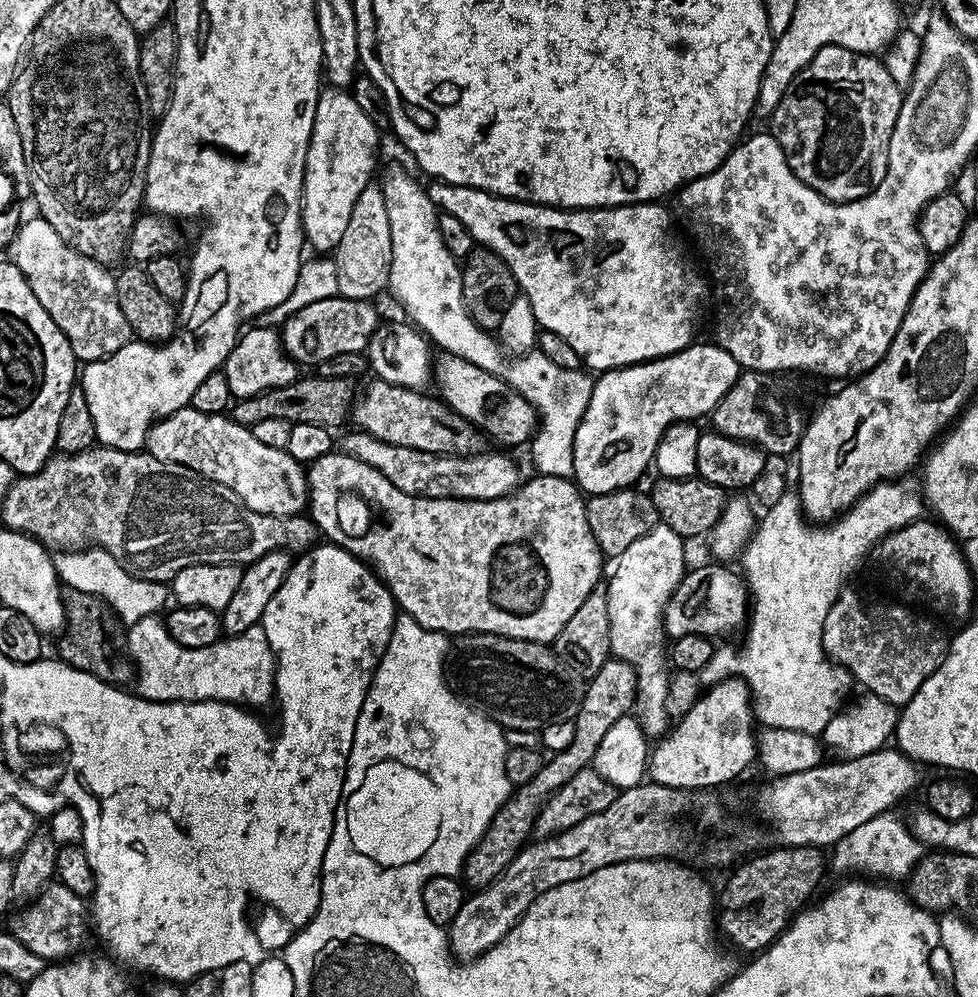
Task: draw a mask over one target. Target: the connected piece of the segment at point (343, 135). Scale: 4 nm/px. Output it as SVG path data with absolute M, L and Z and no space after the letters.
M331 86L325 87L321 91L316 109L314 110L314 126L312 127L312 137L310 138L310 146L306 154L306 166L304 167L304 201L300 203L300 227L304 230L304 238L309 249L317 248L317 253L328 254L331 253L337 246L338 242L342 242L342 234L346 230L347 224L350 223L350 214L354 211L354 202L358 202L358 194L362 194L362 190L366 190L368 184L373 183L375 174L378 172L378 164L376 168L376 155L380 152L380 138L382 132L376 128L374 122L367 116L365 110L358 106L351 91L334 88Z

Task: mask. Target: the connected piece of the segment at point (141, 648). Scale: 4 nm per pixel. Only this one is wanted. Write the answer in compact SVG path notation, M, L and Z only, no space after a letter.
M159 615L134 622L126 632L126 647L134 665L135 695L143 700L220 700L260 710L276 694L276 655L260 624L237 636L201 648L178 646Z

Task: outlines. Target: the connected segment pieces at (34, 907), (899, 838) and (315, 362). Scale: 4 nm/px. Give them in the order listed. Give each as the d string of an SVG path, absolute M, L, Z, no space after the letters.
M51 882L25 903L24 909L12 920L10 931L26 950L38 954L45 962L59 962L75 957L84 944L86 900L59 882Z
M889 810L870 818L870 822L862 822L855 830L850 830L834 845L830 852L830 864L844 874L859 874L864 878L879 878L881 881L894 879L903 881L912 875L917 862L926 855L925 845L917 840L911 827L896 817L895 811Z
M342 295L323 296L318 302L310 302L302 310L293 312L279 329L284 348L297 365L319 366L334 354L364 352L370 338L382 323L372 300L347 300Z

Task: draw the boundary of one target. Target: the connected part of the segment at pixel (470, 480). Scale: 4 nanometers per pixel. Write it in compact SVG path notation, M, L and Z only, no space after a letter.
M359 430L345 438L343 451L349 456L358 458L358 462L366 462L366 466L374 466L398 490L411 496L429 496L430 498L454 498L455 500L493 500L515 492L522 483L522 475L516 464L508 456L498 452L484 452L481 456L469 454L441 454L439 452L423 452L406 446L394 446L374 438Z

